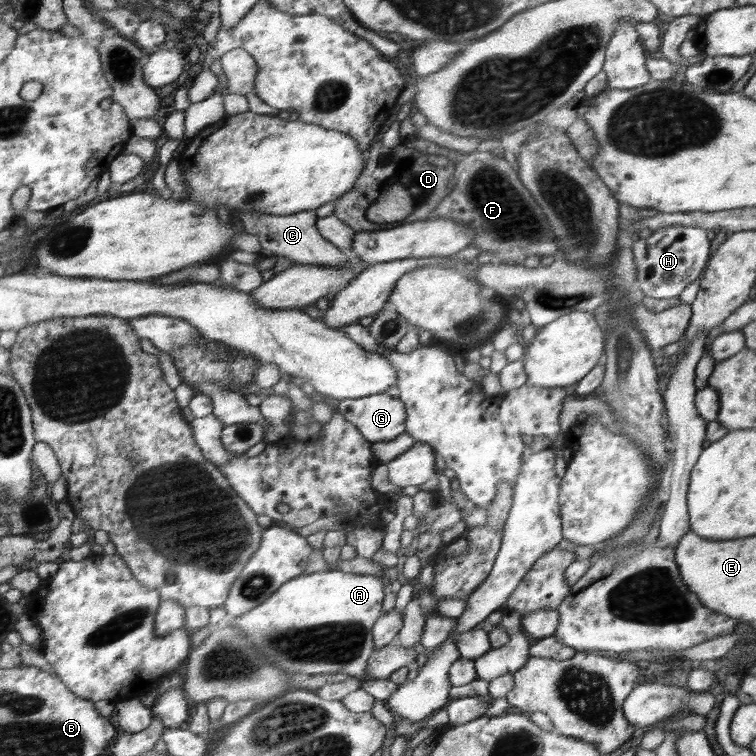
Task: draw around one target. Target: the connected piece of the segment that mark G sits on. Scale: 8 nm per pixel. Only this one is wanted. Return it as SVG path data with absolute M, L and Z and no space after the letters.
M387 393L362 398L346 398L338 404L337 412L348 422L355 423L368 442L392 440L406 432L405 403Z

